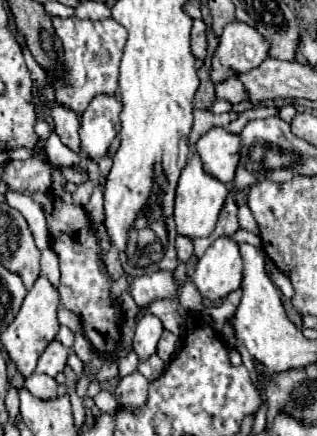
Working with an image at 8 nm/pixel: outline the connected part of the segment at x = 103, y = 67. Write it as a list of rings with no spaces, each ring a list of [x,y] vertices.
[[[52,17],[52,27],[62,41],[62,61],[64,75],[60,85],[60,73],[46,73],[50,85],[54,87],[56,103],[74,111],[84,113],[96,95],[116,95],[118,93],[118,63],[122,57],[122,47],[126,43],[126,29],[112,17],[90,21],[74,17]]]

